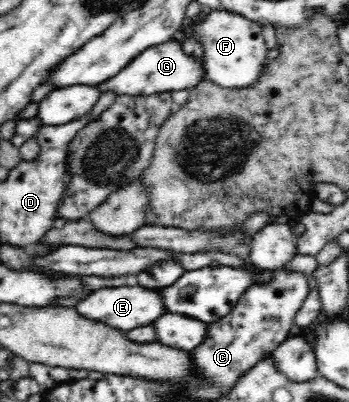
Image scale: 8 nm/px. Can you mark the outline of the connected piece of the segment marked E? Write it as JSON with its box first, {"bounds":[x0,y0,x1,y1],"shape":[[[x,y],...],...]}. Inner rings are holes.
{"bounds":[75,281,167,331],"shape":[[[134,281],[119,287],[100,288],[75,306],[84,317],[108,324],[117,330],[129,331],[139,326],[153,325],[159,316],[167,313],[163,293],[156,288],[147,288]]]}

